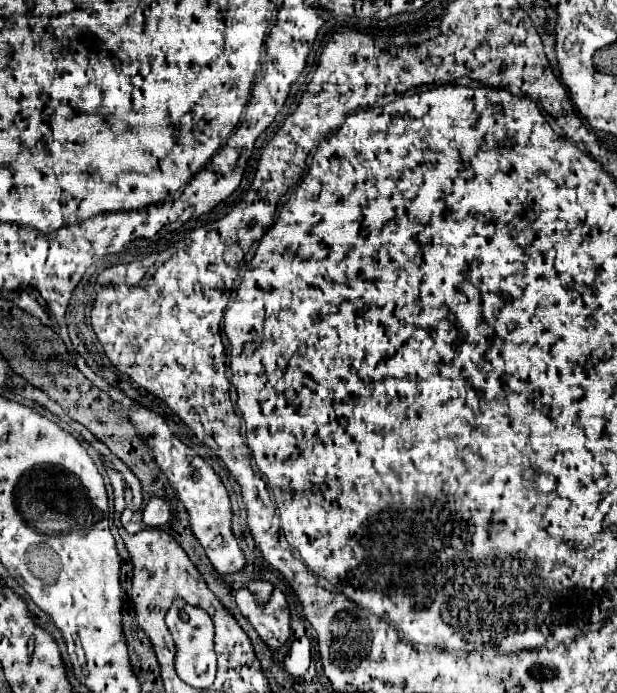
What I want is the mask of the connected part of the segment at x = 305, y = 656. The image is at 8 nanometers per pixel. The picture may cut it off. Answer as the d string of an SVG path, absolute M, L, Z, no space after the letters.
M301 636L291 642L289 652L283 658L283 668L291 676L301 676L311 664L311 642L307 636Z

